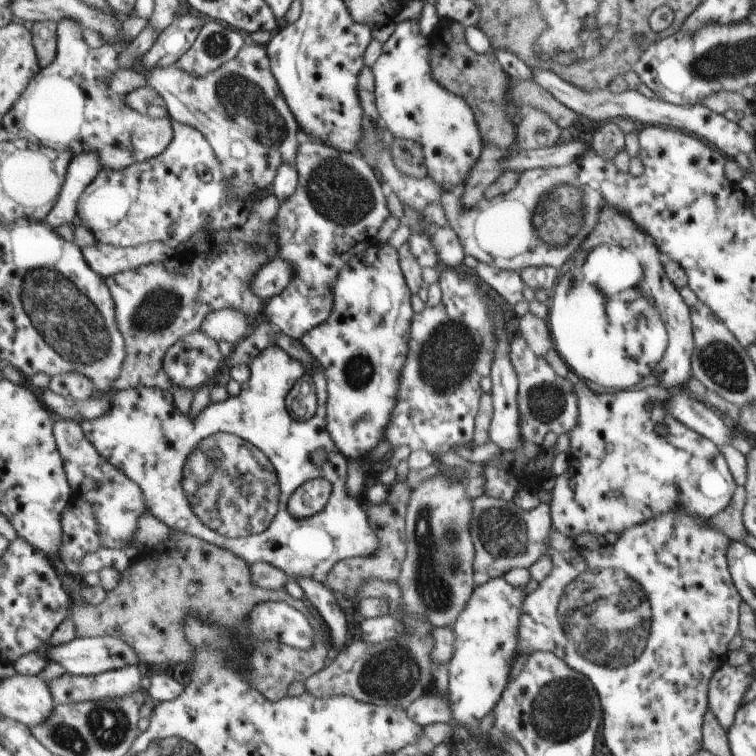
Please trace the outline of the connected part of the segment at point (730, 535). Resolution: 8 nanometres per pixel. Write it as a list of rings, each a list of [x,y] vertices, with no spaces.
[[[736,485],[729,499],[729,504],[721,512],[707,519],[709,526],[715,530],[721,530],[730,541],[743,541],[747,533],[742,523],[744,500],[744,487]]]

